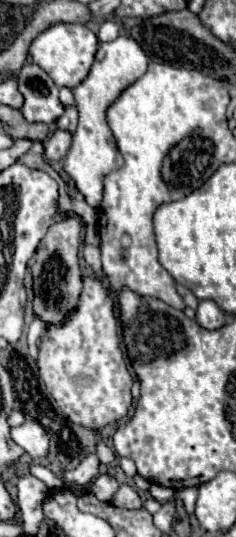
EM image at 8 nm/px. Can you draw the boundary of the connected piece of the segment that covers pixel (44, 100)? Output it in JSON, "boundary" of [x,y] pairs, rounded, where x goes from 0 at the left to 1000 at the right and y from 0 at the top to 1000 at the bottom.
{"boundary":[[[110,115],[68,145],[76,168],[102,179],[85,209],[119,227],[212,231],[271,212],[271,197],[246,186],[254,164],[153,115]]]}

